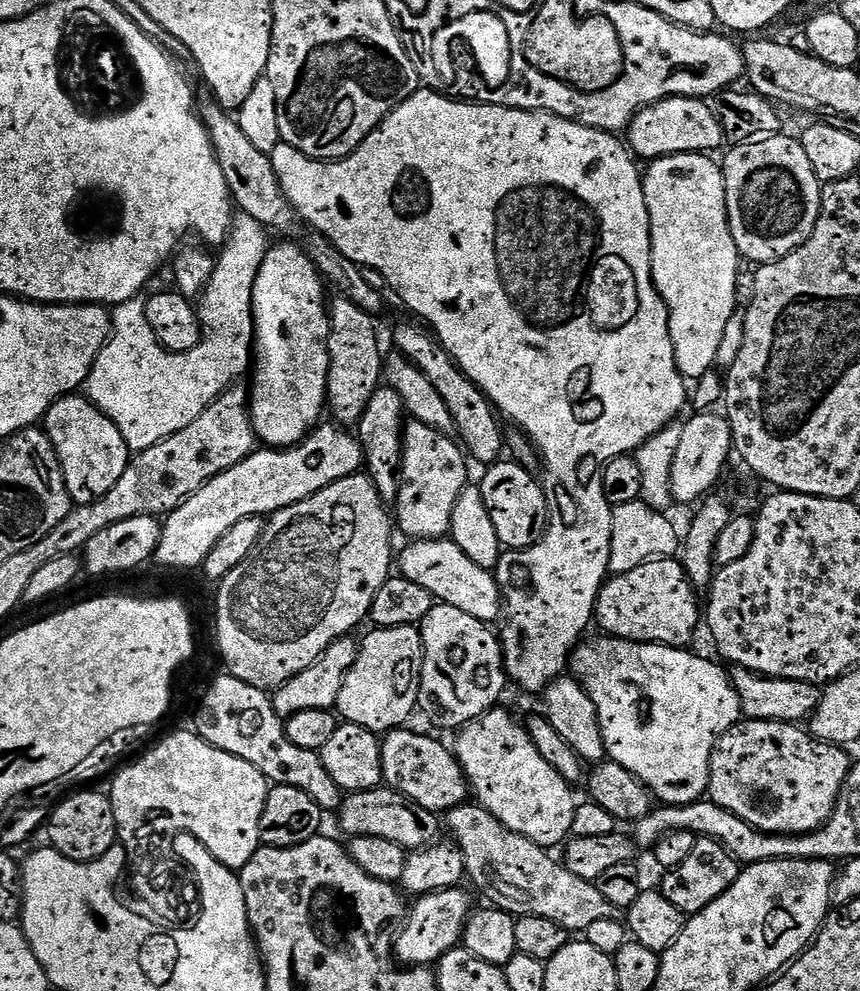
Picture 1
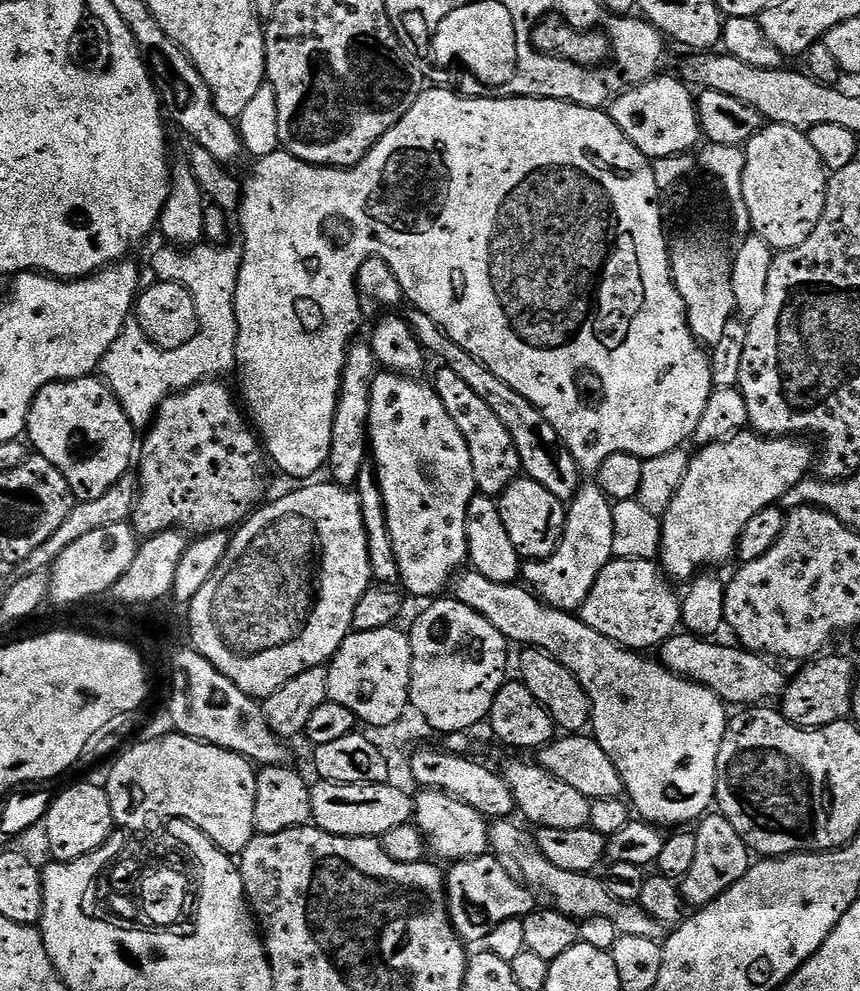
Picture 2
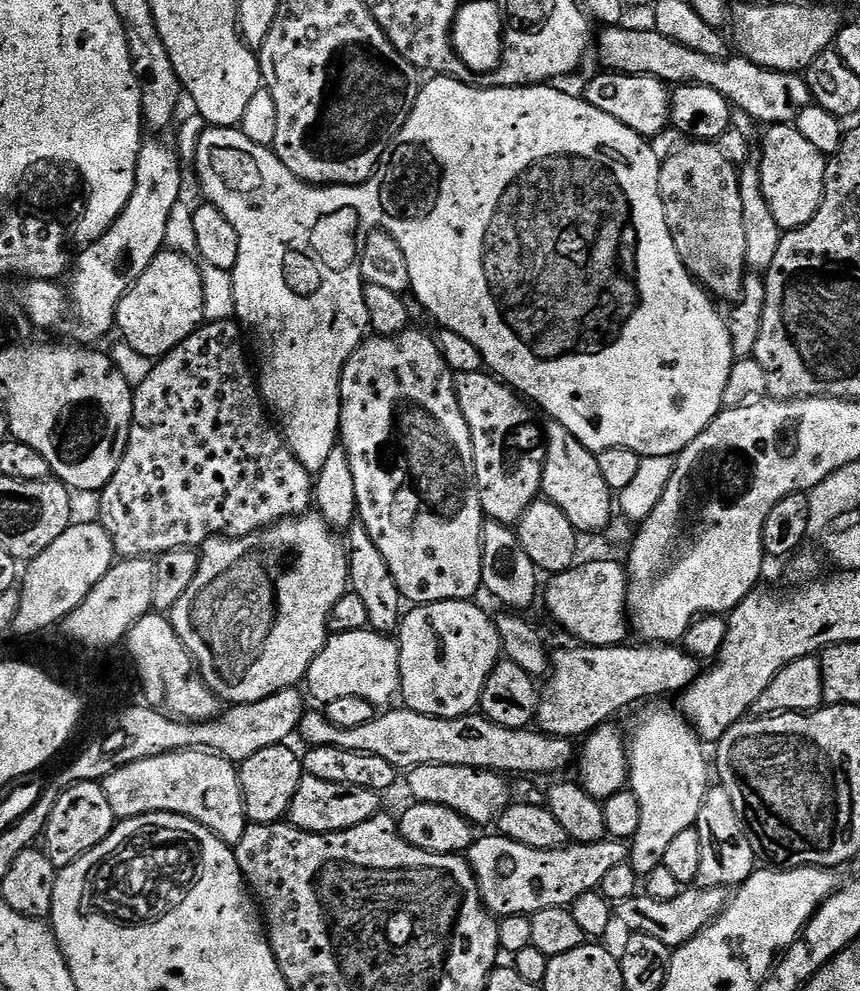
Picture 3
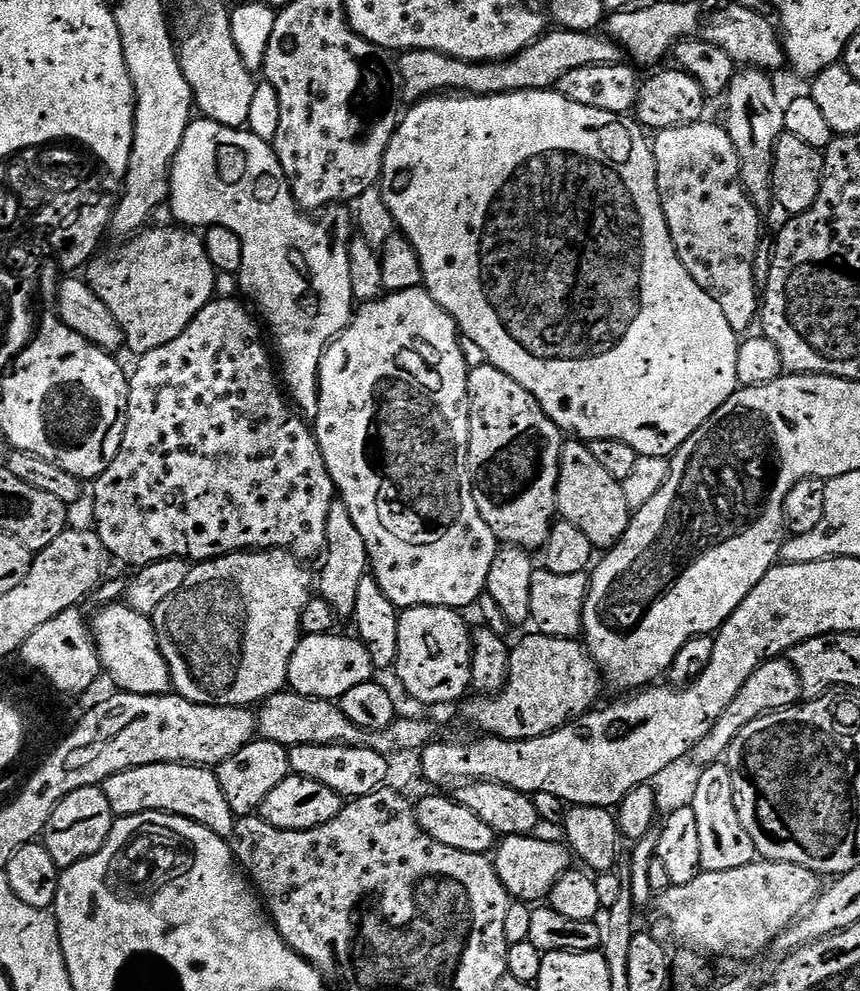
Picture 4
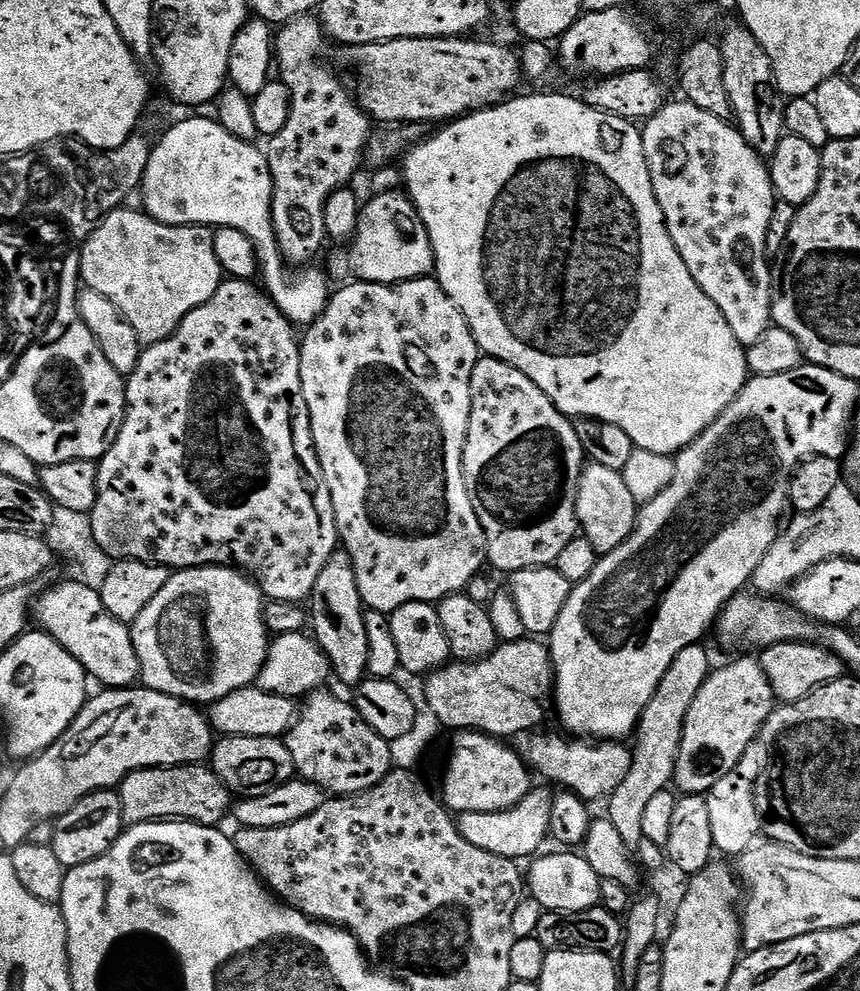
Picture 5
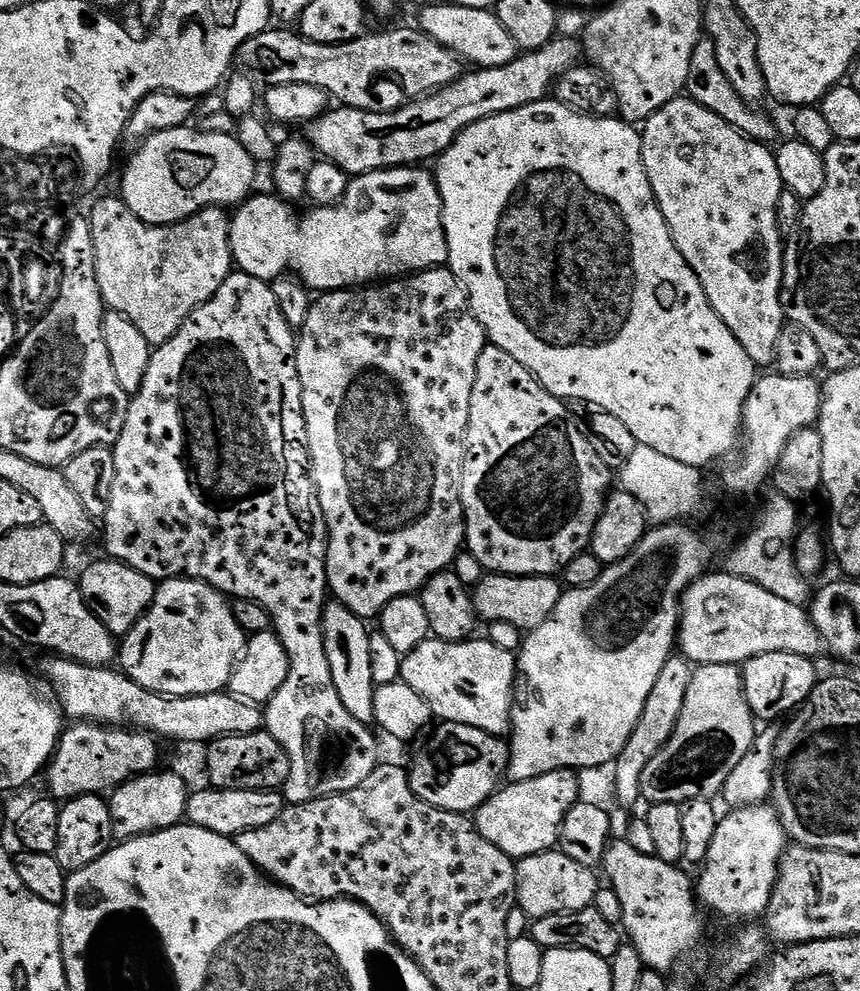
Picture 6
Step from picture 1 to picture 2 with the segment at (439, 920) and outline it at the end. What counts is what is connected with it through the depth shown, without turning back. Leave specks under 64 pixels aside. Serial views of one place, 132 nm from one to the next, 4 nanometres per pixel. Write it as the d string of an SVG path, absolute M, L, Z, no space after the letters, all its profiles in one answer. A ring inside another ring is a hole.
M491 854L475 856L473 860L458 860L449 868L452 869L446 872L448 912L452 915L454 930L469 945L479 940L480 943L487 941L494 926L521 919L537 907L538 900L532 889L521 883L501 860Z

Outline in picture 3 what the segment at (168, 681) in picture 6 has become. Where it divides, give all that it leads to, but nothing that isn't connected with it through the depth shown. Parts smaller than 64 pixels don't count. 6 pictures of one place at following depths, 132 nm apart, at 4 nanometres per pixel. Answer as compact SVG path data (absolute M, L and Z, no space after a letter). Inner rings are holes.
M305 514L294 516L286 520L279 520L276 524L270 524L258 532L252 532L248 536L234 536L225 538L223 536L212 536L202 545L199 553L199 564L191 573L192 581L184 588L184 593L172 604L170 621L172 629L180 641L186 646L186 650L192 655L192 661L196 664L196 671L204 679L204 685L216 695L221 702L233 704L249 704L258 702L262 698L270 698L270 694L278 694L282 690L299 685L307 677L310 662L322 650L322 646L328 641L328 619L330 610L338 598L342 598L348 591L348 550L343 539L336 536L337 533L316 514Z

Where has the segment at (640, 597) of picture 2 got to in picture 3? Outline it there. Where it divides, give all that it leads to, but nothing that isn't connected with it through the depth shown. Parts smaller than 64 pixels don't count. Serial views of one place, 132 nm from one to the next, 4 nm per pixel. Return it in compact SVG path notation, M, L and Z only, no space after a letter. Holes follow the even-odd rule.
M592 560L589 564L577 563L564 572L557 572L547 581L542 592L542 604L548 607L548 612L573 636L573 641L589 648L614 648L625 643L630 636L627 615L624 613L624 603L627 601L627 573L623 563L616 560Z

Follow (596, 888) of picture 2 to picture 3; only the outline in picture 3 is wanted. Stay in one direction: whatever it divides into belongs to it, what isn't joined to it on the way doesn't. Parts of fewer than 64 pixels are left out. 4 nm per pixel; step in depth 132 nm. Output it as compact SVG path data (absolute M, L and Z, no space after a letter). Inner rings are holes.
M688 886L680 891L678 898L670 898L670 902L658 902L643 894L626 898L614 905L614 916L618 924L629 928L629 933L650 934L650 938L675 950L690 942L710 921L718 919L729 899L729 893L722 888Z

